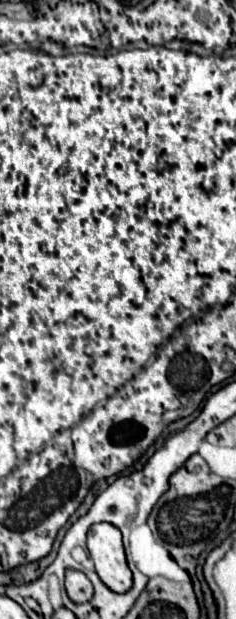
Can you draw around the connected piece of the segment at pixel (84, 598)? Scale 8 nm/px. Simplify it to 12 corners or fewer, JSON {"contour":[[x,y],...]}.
{"contour":[[80,570],[66,572],[66,592],[72,602],[92,598],[92,582]]}

